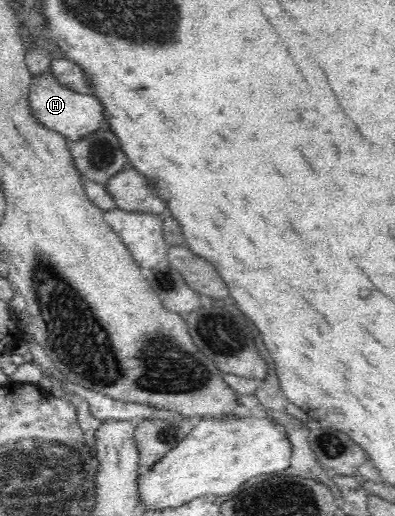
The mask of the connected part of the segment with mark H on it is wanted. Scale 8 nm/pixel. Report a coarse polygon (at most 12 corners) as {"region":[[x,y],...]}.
{"region":[[48,70],[30,84],[34,116],[69,142],[105,118],[97,96]]}

